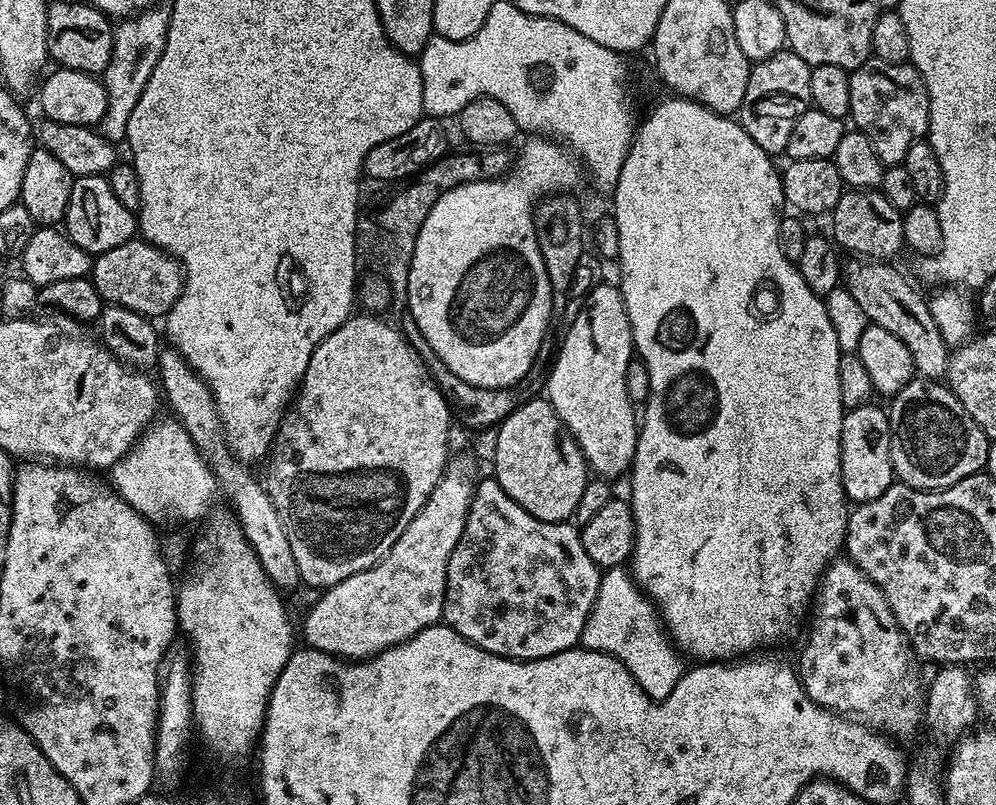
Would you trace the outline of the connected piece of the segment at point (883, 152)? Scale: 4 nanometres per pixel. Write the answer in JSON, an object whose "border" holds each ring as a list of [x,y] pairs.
{"border":[[[870,58],[862,66],[851,69],[850,72],[850,120],[853,120],[855,131],[866,134],[870,138],[870,146],[874,146],[874,154],[886,166],[903,164],[910,146],[925,139],[928,134],[928,119],[930,118],[930,102],[924,80],[918,70],[910,62],[884,62]]]}

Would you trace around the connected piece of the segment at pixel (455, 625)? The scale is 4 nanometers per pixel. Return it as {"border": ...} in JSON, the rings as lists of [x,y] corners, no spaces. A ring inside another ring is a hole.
{"border":[[[488,478],[488,480],[482,481],[481,484],[479,481],[475,485],[472,494],[472,505],[466,518],[466,526],[462,530],[462,538],[458,542],[458,546],[454,546],[454,554],[450,554],[442,620],[455,632],[462,634],[462,638],[466,638],[472,644],[477,644],[479,648],[487,652],[493,652],[511,660],[546,658],[564,652],[568,648],[573,648],[579,643],[581,632],[585,628],[586,618],[593,608],[597,592],[600,589],[601,575],[601,569],[586,552],[586,548],[581,542],[580,531],[573,523],[561,521],[559,524],[555,524],[554,522],[534,518],[526,510],[522,510],[522,506],[518,506],[518,502],[514,502],[514,498],[510,498],[506,494],[506,490],[502,490],[502,486],[495,478]]]}

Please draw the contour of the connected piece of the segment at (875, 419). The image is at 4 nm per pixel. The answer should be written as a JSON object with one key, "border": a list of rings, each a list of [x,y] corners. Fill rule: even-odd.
{"border":[[[869,402],[845,411],[840,439],[840,465],[842,466],[842,486],[849,501],[865,504],[878,494],[885,492],[894,482],[892,471],[892,451],[890,438],[892,431],[888,425],[888,413],[882,407],[875,408]]]}

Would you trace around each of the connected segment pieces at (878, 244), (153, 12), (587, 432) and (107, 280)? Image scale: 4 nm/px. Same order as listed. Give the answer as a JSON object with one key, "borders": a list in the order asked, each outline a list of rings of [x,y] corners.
{"borders":[[[[846,190],[838,198],[838,202],[832,207],[830,213],[832,219],[833,241],[845,253],[856,258],[867,258],[881,262],[891,261],[892,255],[899,248],[905,247],[904,243],[904,217],[879,190]]],[[[153,6],[145,12],[121,19],[115,25],[114,50],[107,70],[102,74],[108,105],[104,119],[98,125],[107,140],[120,142],[127,137],[130,114],[134,114],[134,106],[138,106],[138,98],[142,98],[142,90],[146,90],[146,82],[150,82],[154,66],[158,66],[158,58],[162,58],[162,50],[166,50],[169,15],[167,7]]],[[[597,283],[597,288],[592,288],[588,292],[588,305],[577,314],[572,320],[572,325],[568,328],[568,333],[564,336],[564,341],[560,344],[560,353],[556,356],[556,361],[552,364],[552,373],[548,376],[548,392],[547,399],[552,401],[554,410],[558,414],[558,418],[568,427],[568,433],[578,442],[578,446],[584,455],[584,461],[588,464],[589,469],[597,477],[603,478],[608,482],[614,481],[615,476],[620,476],[629,471],[632,466],[632,459],[636,453],[636,438],[638,435],[638,412],[634,407],[632,399],[626,394],[626,366],[634,359],[634,345],[632,342],[632,327],[630,326],[630,318],[626,314],[626,306],[624,305],[624,295],[620,292],[619,287],[615,284]]],[[[143,238],[130,239],[122,246],[114,246],[110,250],[99,253],[92,261],[90,279],[105,305],[126,306],[126,310],[134,310],[149,318],[167,317],[174,302],[178,302],[178,298],[184,292],[184,269],[180,261],[175,260],[170,253],[162,251],[161,248],[155,248]]]]}

